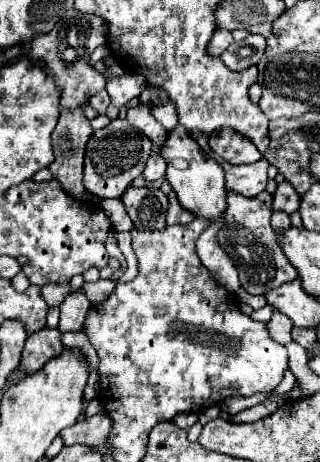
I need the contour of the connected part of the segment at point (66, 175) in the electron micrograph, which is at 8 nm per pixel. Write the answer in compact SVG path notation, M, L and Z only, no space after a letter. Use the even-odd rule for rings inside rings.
M81 105L81 109L61 109L51 137L55 161L49 165L49 171L75 199L85 199L83 155L85 145L93 133L83 109L85 105Z

